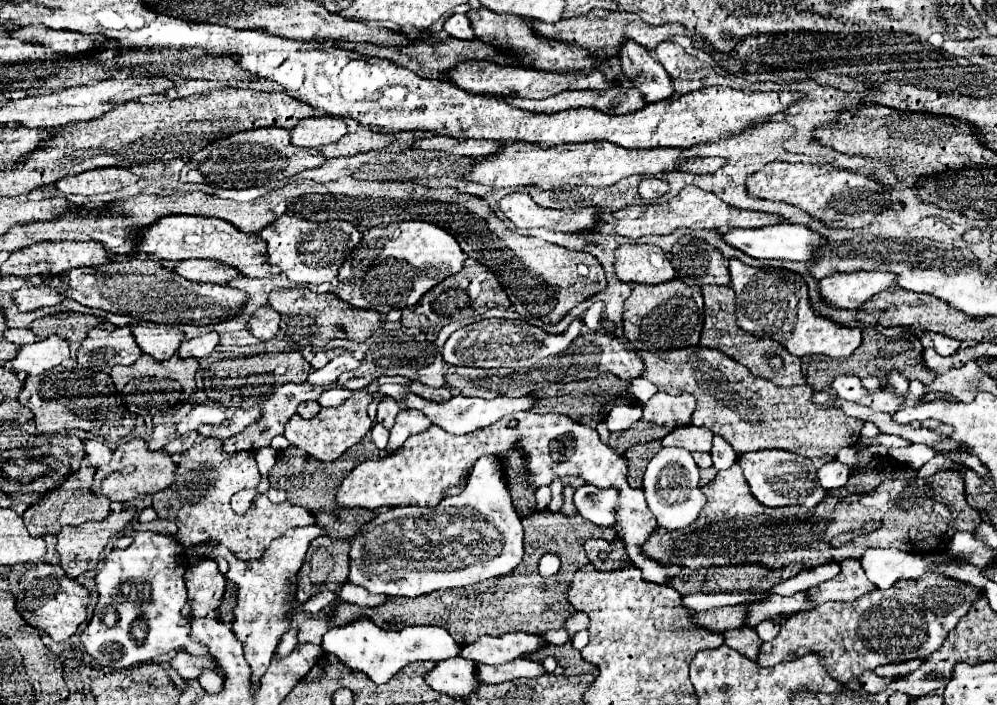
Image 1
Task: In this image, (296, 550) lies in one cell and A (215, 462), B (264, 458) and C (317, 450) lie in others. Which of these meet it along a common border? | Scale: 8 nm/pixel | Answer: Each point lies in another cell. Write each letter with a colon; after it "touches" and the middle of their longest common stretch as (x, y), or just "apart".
A: touches (274, 539)
B: apart
C: apart

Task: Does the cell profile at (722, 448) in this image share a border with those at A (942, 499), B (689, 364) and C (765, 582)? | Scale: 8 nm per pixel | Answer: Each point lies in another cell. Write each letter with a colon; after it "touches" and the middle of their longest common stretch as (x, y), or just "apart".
A: touches (727, 468)
B: touches (728, 442)
C: apart

